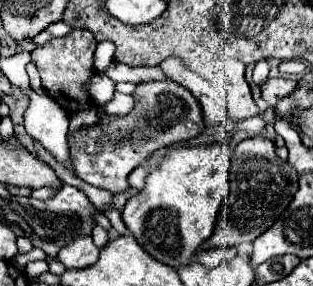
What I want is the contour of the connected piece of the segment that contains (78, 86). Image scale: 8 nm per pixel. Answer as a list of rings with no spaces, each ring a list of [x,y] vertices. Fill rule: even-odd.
[[[74,29],[72,35],[52,39],[48,45],[40,45],[32,51],[32,63],[38,67],[42,87],[52,95],[52,99],[62,105],[66,111],[80,111],[84,105],[90,103],[86,93],[88,77],[92,75],[92,57],[96,49],[96,39],[84,29]]]

